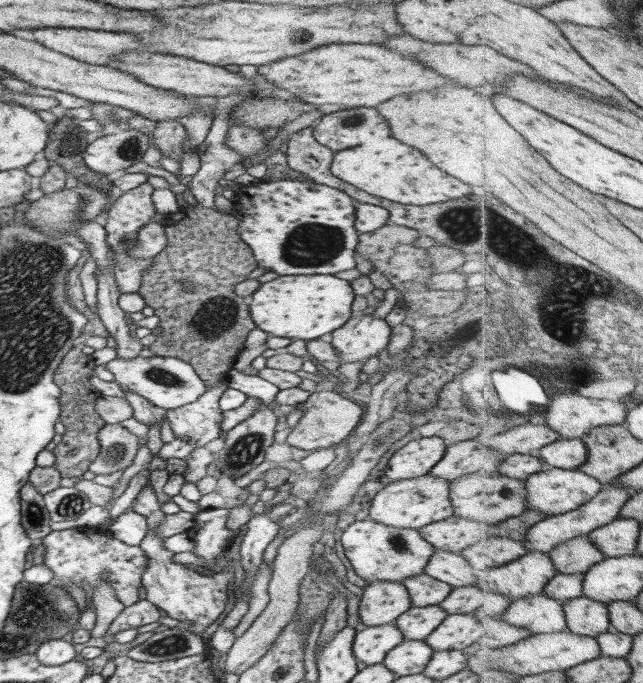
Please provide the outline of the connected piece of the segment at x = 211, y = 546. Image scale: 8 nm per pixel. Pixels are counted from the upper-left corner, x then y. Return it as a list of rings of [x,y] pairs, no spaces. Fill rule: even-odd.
[[[225,508],[201,510],[194,516],[192,528],[186,534],[195,542],[192,551],[204,559],[205,568],[212,569],[213,559],[230,547],[235,534],[224,528],[229,512]]]

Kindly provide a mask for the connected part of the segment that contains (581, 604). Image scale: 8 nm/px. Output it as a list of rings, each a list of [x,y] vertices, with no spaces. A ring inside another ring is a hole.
[[[585,595],[564,602],[569,630],[579,635],[598,637],[611,630],[610,610],[603,601]]]

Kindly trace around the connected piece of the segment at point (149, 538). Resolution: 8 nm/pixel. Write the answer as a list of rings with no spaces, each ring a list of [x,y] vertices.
[[[150,484],[145,485],[135,499],[137,501],[133,507],[130,507],[131,510],[145,517],[147,521],[147,531],[138,546],[146,559],[145,569],[141,573],[141,585],[146,594],[145,600],[155,605],[157,609],[165,611],[165,614],[171,619],[193,623],[189,630],[191,633],[199,635],[219,618],[225,608],[226,586],[228,582],[234,581],[231,560],[226,559],[225,567],[210,577],[199,574],[195,569],[191,570],[181,564],[176,564],[172,560],[173,552],[163,548],[164,538],[161,535],[155,535],[156,529],[162,524],[166,515],[161,512],[160,504],[157,502]]]

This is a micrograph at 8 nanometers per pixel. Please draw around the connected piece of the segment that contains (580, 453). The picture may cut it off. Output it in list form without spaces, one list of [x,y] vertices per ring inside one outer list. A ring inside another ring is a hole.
[[[562,438],[543,447],[539,456],[551,467],[577,469],[587,462],[589,450],[581,438]]]

